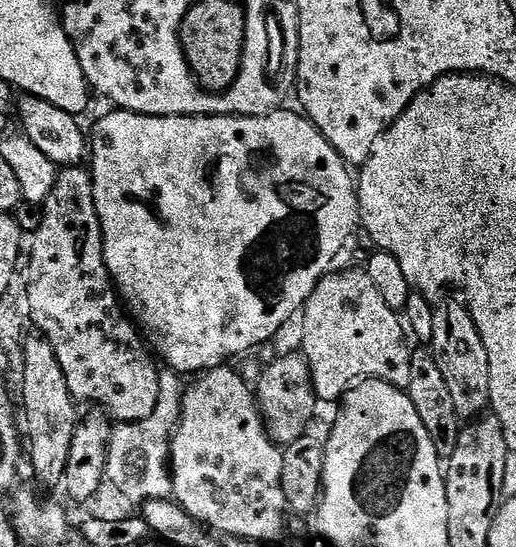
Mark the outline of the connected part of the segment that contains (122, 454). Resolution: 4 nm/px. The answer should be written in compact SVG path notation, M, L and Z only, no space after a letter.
M161 369L159 374L158 404L149 418L121 421L111 432L107 450L107 474L134 504L148 500L169 499L173 492L171 474L172 436L180 422L184 384L181 375L172 369Z

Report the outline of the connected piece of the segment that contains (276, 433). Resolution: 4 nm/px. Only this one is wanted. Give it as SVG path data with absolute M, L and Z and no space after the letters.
M301 353L281 355L274 360L265 367L254 391L261 416L266 419L268 436L278 446L287 446L309 431L318 397L312 389L312 372Z

